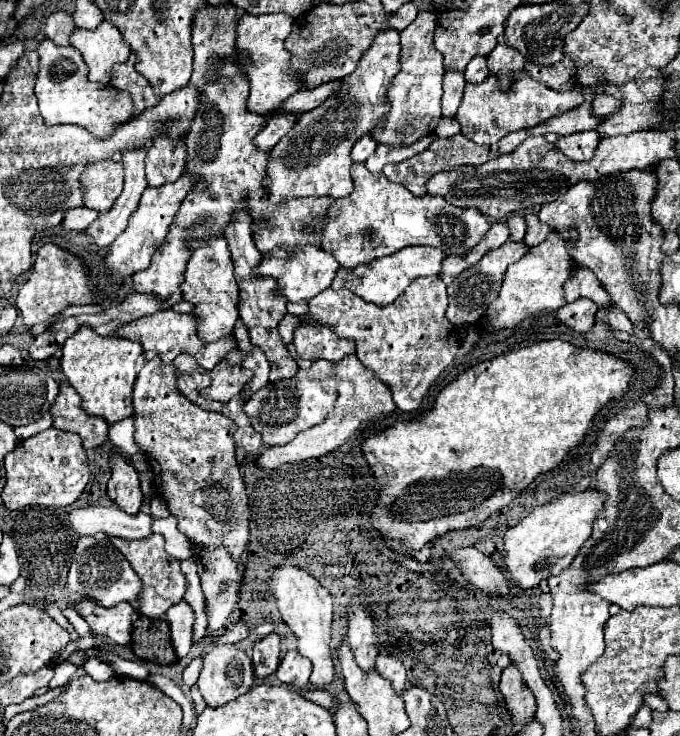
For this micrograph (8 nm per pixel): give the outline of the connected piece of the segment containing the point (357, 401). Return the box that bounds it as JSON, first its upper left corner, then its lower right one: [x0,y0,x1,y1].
[257,354,395,468]

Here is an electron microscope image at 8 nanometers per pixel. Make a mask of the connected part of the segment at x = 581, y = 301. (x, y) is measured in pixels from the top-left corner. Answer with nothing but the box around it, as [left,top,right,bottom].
[557,298,597,332]

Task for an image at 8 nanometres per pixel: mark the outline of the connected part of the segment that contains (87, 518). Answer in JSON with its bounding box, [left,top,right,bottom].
[67,506,151,538]

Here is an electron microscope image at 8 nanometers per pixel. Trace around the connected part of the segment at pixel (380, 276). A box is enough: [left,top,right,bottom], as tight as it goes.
[331,246,445,306]

